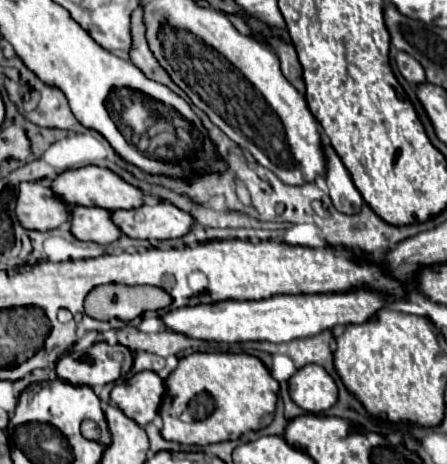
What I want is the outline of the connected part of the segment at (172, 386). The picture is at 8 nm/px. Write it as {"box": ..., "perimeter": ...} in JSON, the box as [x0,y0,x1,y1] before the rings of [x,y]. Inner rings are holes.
{"box":[160,352,278,444],"perimeter":[[[196,352],[178,362],[178,368],[166,378],[166,396],[160,408],[164,426],[162,436],[180,444],[214,444],[238,440],[244,432],[268,426],[276,414],[278,382],[256,356],[232,352]],[[192,402],[202,402],[206,414],[198,412]]]}

